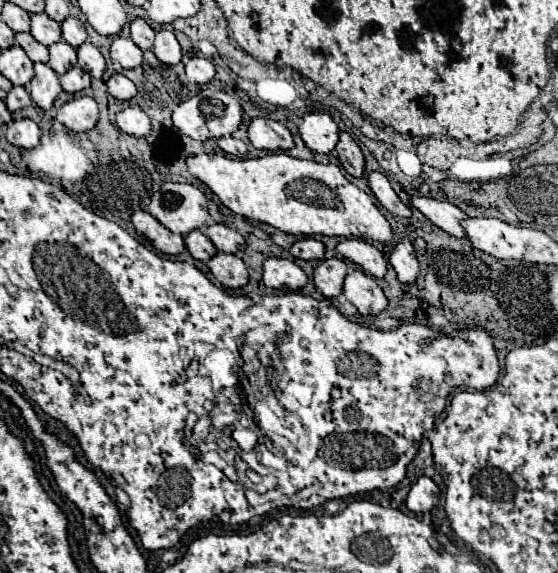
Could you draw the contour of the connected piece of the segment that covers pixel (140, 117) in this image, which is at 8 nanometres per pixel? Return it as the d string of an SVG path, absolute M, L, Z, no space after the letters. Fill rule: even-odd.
M124 107L116 115L116 123L124 133L138 135L138 137L148 135L148 131L150 131L150 119L146 117L146 113L140 107Z

